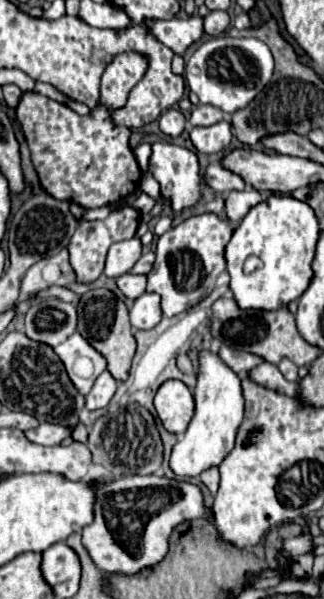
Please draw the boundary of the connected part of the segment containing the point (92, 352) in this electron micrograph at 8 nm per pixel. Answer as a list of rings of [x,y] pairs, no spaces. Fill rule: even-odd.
[[[79,332],[55,346],[55,354],[63,360],[71,382],[83,392],[83,396],[87,396],[95,378],[107,368],[105,358]]]

